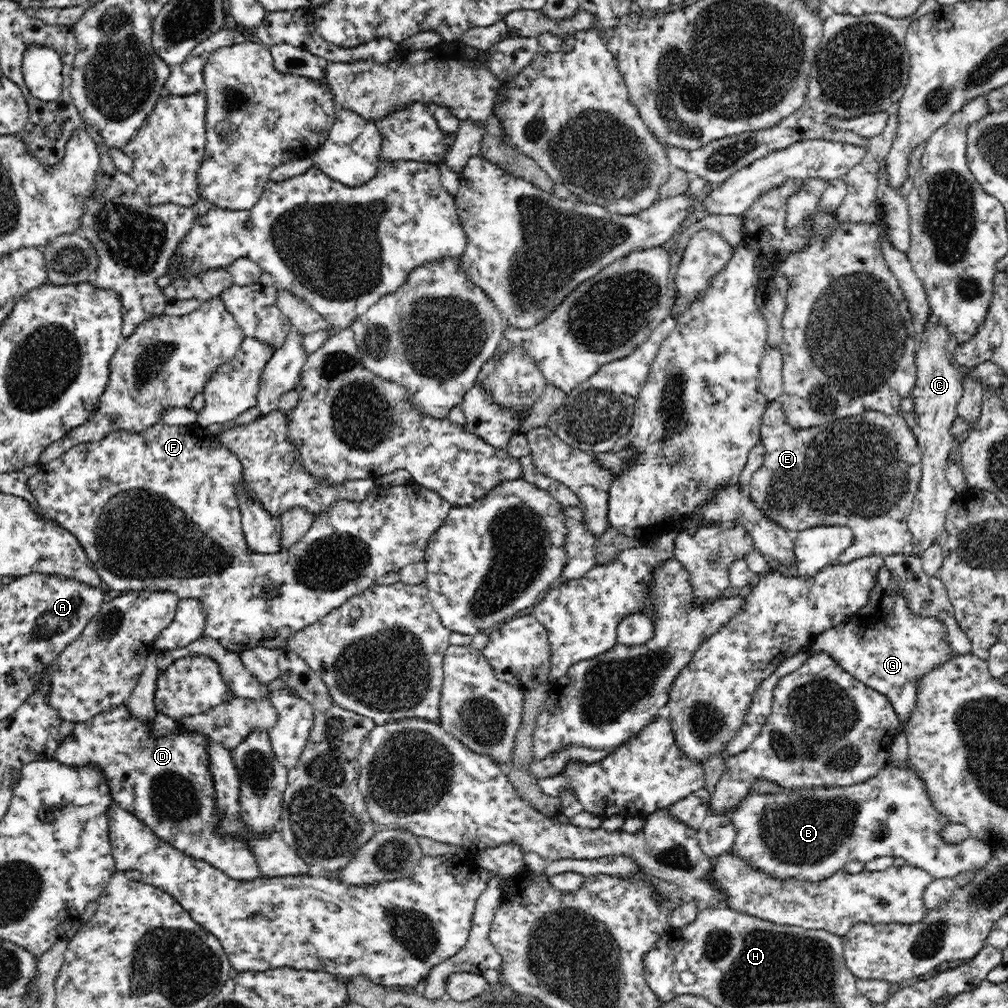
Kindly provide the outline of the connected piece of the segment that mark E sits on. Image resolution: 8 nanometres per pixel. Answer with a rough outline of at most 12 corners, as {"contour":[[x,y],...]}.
{"contour":[[778,401],[749,493],[839,556],[912,555],[922,451],[901,414],[796,431]]}

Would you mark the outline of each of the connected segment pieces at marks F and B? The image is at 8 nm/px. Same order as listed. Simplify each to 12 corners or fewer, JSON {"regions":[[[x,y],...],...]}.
{"regions":[[[206,428],[78,443],[28,487],[112,590],[276,649],[423,561],[414,480],[250,550]],[[914,770],[746,794],[732,854],[777,881],[902,858],[932,879],[994,850],[948,844]]]}

